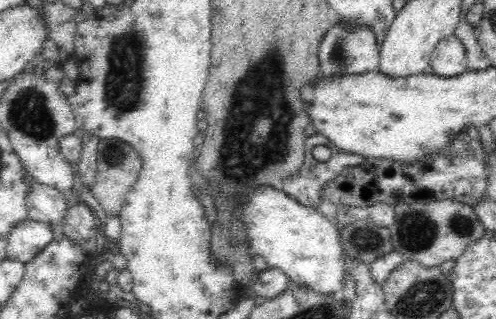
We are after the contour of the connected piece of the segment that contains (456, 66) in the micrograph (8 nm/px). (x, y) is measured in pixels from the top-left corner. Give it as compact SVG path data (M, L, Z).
M454 34L441 40L430 55L430 65L433 75L443 76L447 79L464 74L468 69L462 41Z

